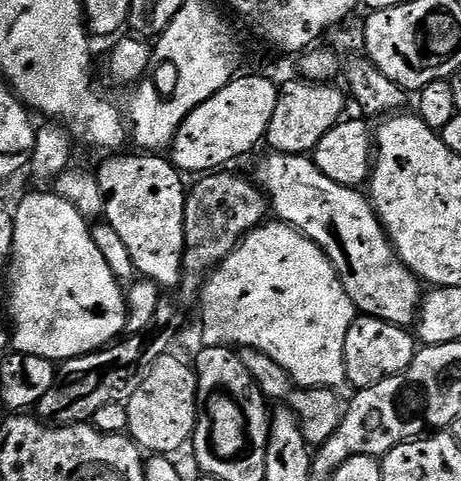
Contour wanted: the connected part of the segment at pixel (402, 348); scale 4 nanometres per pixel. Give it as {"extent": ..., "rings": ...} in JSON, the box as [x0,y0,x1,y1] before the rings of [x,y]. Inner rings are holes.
{"extent":[344,316,417,391],"rings":[[[357,316],[350,331],[346,331],[344,362],[348,385],[359,391],[382,383],[382,379],[401,376],[416,358],[417,348],[417,338],[405,326],[395,325],[377,317]]]}

